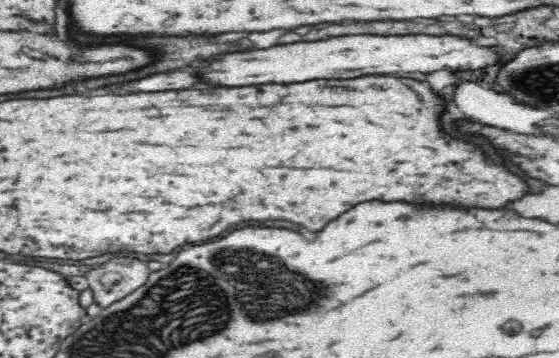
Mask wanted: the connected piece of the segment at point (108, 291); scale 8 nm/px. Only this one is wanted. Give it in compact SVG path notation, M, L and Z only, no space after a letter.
M113 258L109 260L109 264L91 270L87 274L87 280L91 284L91 290L95 292L95 302L101 308L109 308L147 284L149 276L151 270L147 268L147 264L131 258Z

